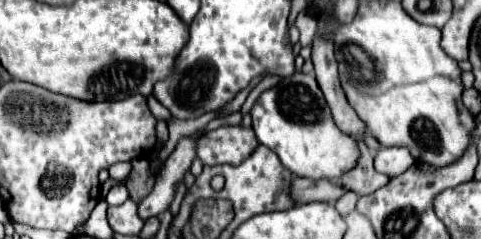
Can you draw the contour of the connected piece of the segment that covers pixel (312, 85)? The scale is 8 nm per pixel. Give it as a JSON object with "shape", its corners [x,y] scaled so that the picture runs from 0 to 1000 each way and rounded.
{"shape":[[[615,301],[611,318],[586,326],[574,360],[549,377],[524,444],[520,485],[536,594],[570,628],[611,736],[699,753],[711,720],[736,703],[736,669],[744,669],[744,611],[728,586],[728,569],[699,536],[674,393],[649,310]]]}

